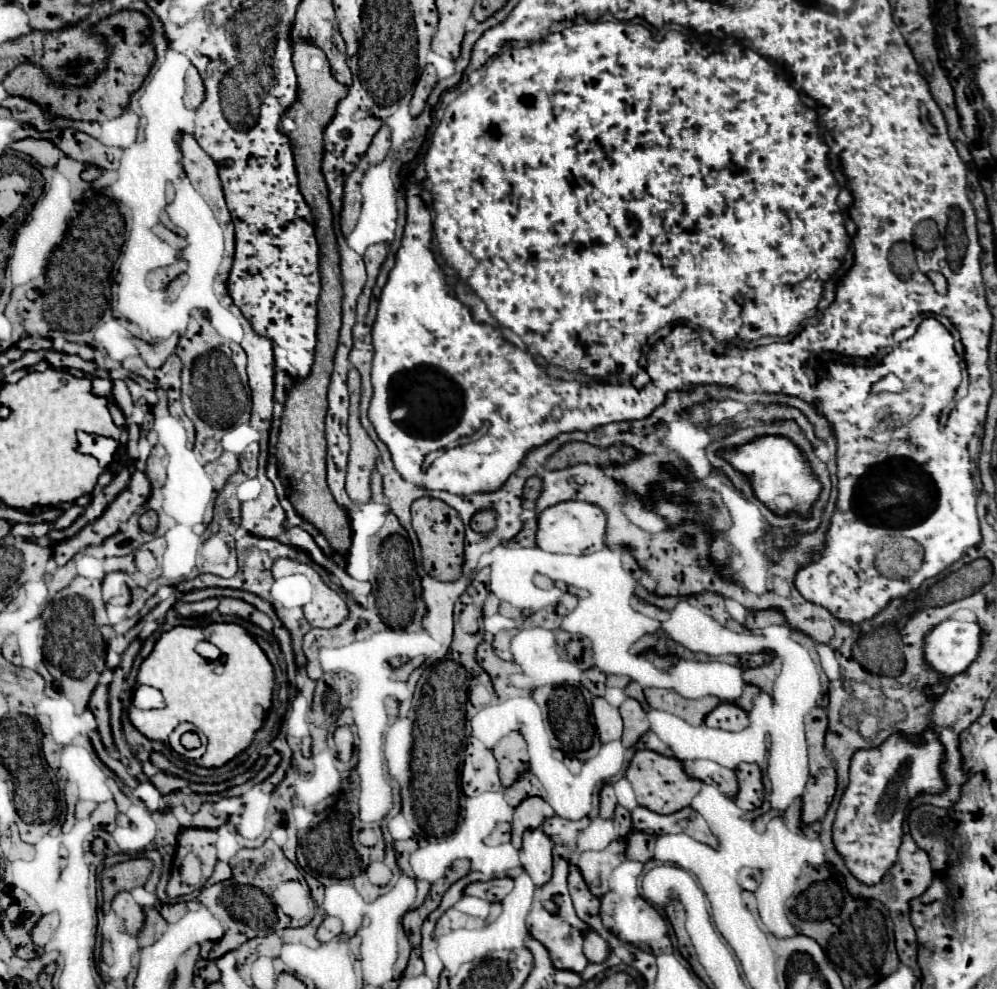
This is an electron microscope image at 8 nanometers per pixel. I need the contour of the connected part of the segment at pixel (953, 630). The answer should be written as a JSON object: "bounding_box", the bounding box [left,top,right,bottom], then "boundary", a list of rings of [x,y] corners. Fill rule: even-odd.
{"bounding_box":[925,620,981,678],"boundary":[[[945,620],[925,638],[925,660],[945,678],[963,672],[979,652],[981,628],[975,622]]]}

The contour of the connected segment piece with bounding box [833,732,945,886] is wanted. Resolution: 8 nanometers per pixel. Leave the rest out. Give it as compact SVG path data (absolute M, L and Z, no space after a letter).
M925 732L923 740L923 746L913 746L901 734L895 734L877 748L857 750L851 758L849 786L833 822L833 846L861 884L879 884L883 874L895 864L901 844L903 814L909 800L919 792L935 794L945 790L939 770L943 746L933 732Z

